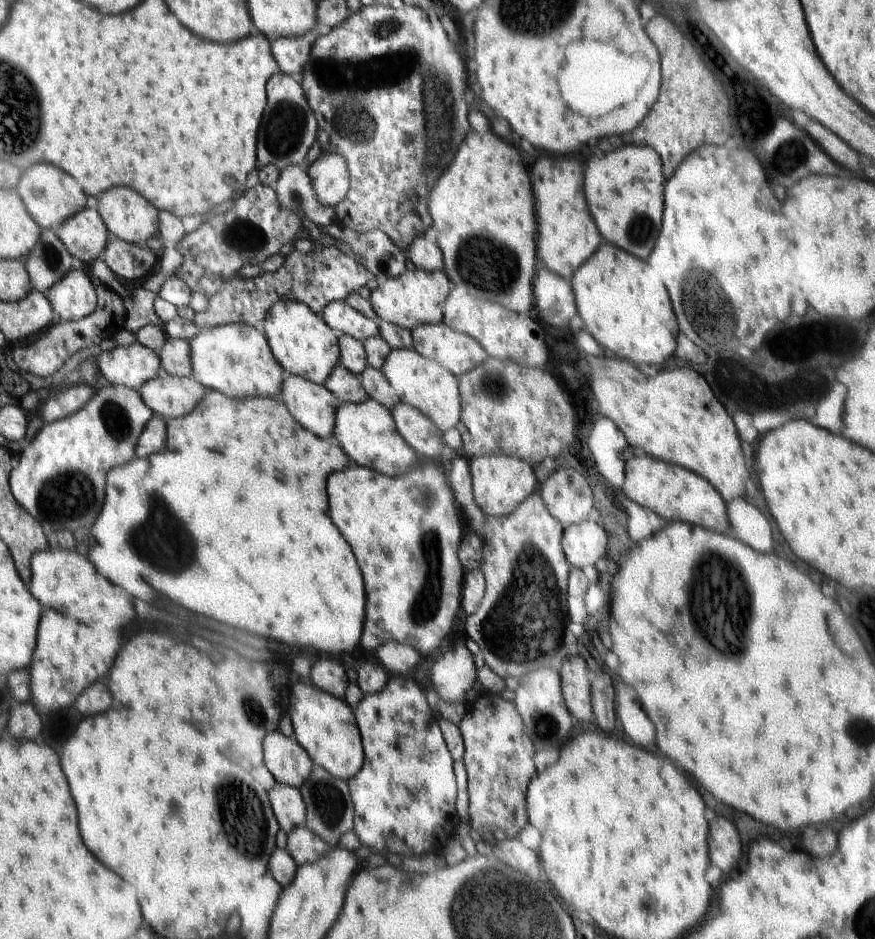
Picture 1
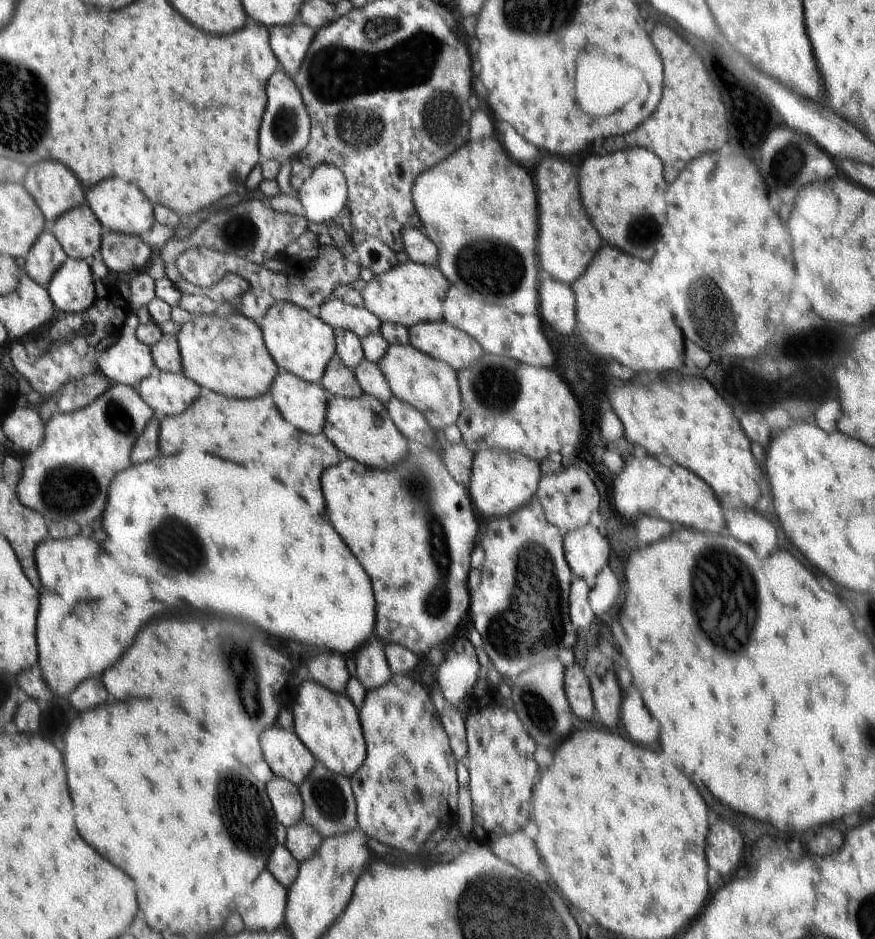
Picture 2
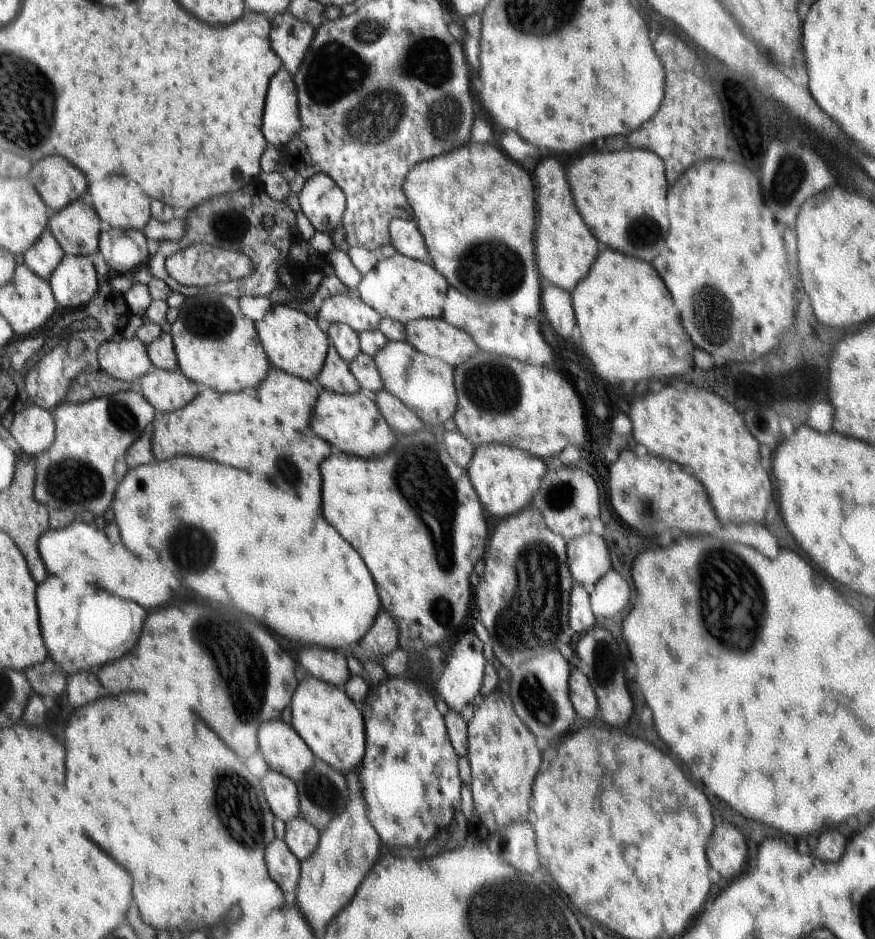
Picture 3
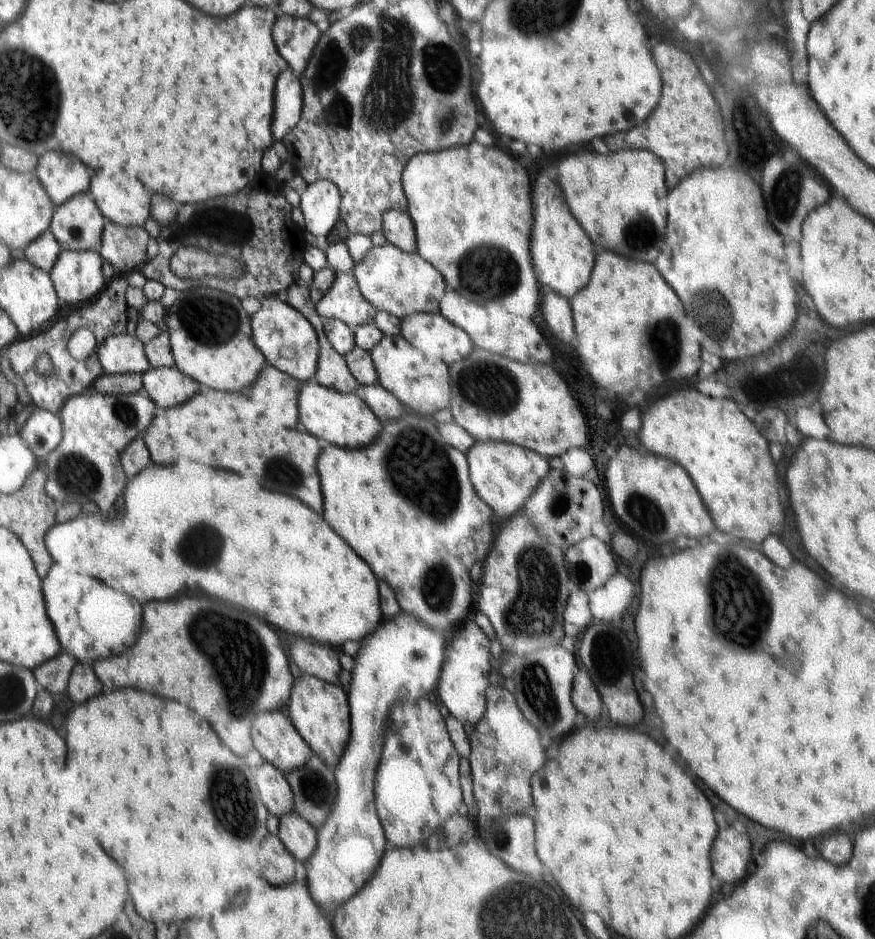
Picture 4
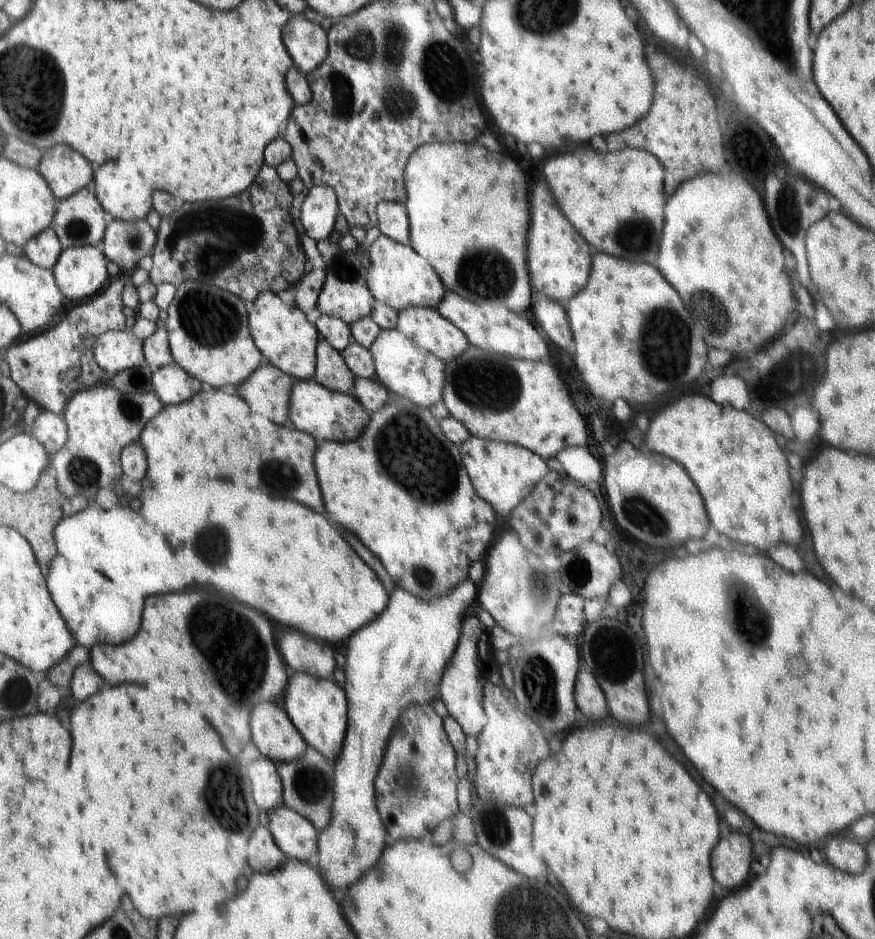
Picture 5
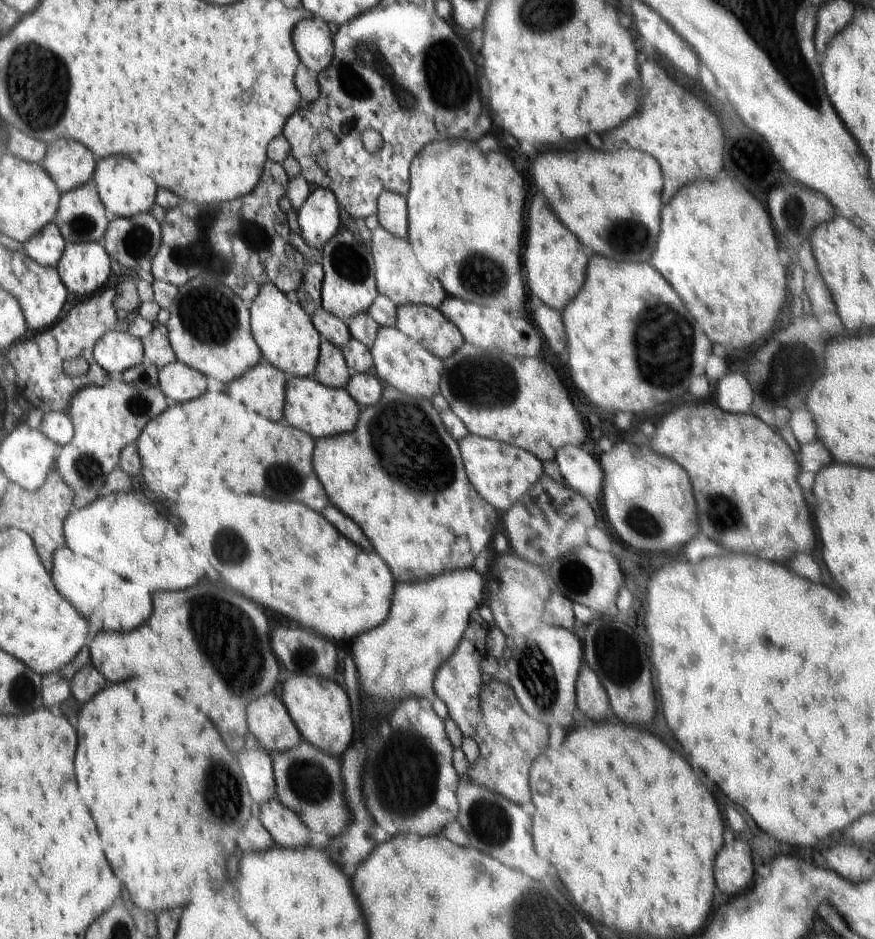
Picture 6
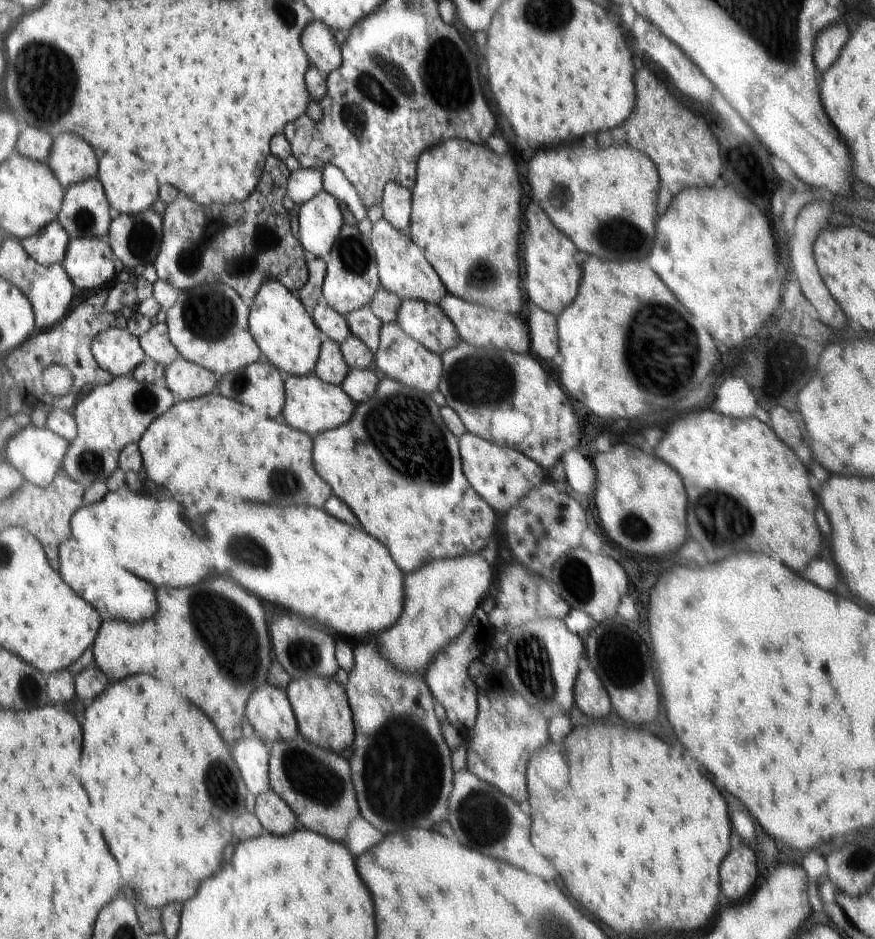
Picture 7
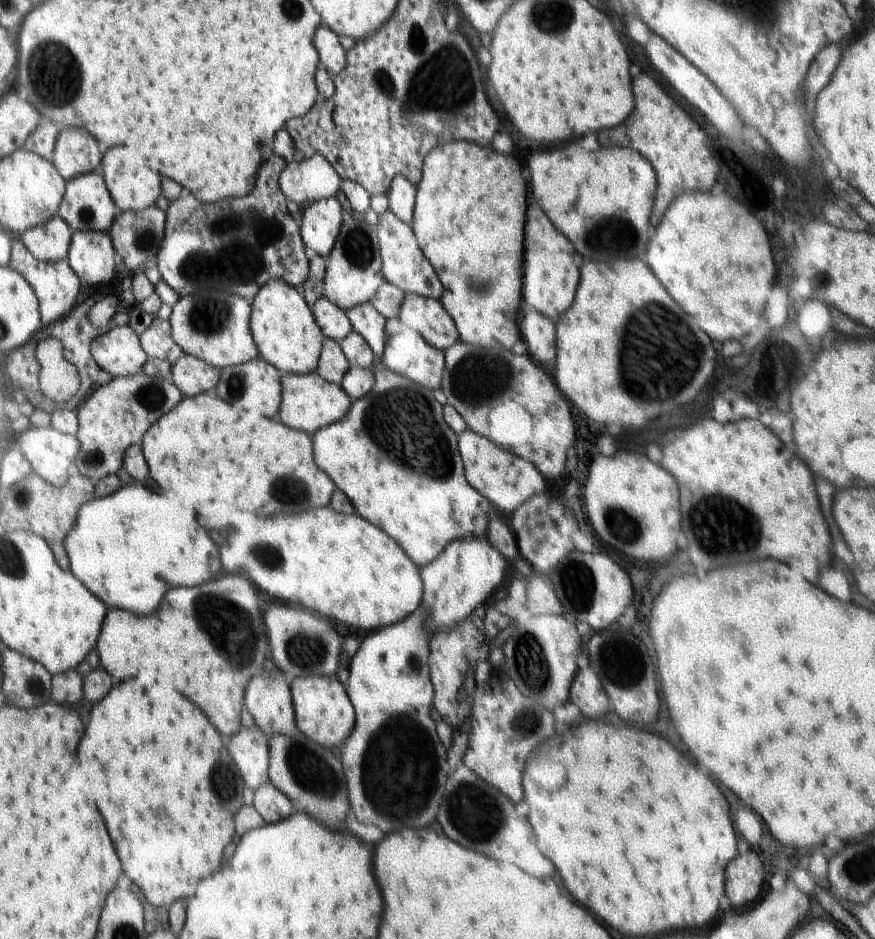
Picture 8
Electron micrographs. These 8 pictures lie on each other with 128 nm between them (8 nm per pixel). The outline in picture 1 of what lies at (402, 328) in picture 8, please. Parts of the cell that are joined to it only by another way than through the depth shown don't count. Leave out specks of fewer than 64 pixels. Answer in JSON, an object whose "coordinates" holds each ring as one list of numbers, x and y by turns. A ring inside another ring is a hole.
{"coordinates":[[413,346,408,350,391,349,381,371,398,395,399,402,421,410,442,433,458,424,462,412,459,379,438,362,426,360]]}

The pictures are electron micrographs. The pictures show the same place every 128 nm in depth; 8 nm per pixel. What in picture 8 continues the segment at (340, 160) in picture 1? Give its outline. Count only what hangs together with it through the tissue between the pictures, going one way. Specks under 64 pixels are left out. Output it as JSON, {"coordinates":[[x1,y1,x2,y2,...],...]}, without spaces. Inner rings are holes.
{"coordinates":[[336,196,311,202,299,227,305,248,326,259,336,244,342,220,343,209]]}

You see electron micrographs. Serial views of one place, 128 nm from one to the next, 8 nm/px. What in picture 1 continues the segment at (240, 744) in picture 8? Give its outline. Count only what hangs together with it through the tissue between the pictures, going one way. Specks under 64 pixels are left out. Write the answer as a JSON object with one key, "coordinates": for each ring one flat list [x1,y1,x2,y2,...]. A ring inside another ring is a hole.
{"coordinates":[[276,781,267,793,280,831,288,834,305,826,306,807,299,789]]}

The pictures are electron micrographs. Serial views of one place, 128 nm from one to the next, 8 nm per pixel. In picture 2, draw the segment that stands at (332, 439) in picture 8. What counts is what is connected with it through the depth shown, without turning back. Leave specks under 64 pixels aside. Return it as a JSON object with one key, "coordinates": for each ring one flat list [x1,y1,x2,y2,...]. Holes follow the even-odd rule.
{"coordinates":[[340,451,340,462,336,466,331,466,329,469,324,470,321,476,321,486,324,495,324,502,326,502,326,515,334,530,340,534,342,540,348,545,352,554,361,562,362,568,370,577,372,582,372,590,374,591,374,598,376,601,376,622,374,622,374,634,382,644,398,644,405,646,414,654,424,654,428,652,432,646,444,644,456,630,456,626,469,616,469,606,471,600,471,593,467,585,469,572,471,571,470,557,472,550,476,544,476,536,478,536,478,520,474,514,474,505,470,498,470,493,465,486,460,486,453,476,448,474,448,506,442,512,442,518,436,516,436,512,430,508,430,504,426,502,426,494,424,494,424,486,422,480,424,476,420,472,412,472,410,470,410,460,404,459,400,464,390,468,390,470,380,470,369,466,364,466,361,462,351,459,346,456,346,453]]}

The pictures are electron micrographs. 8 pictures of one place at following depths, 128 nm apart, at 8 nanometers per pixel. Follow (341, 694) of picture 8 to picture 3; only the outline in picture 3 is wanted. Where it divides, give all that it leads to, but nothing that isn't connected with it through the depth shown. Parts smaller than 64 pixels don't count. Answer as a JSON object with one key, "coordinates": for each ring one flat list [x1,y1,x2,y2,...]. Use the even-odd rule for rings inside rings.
{"coordinates":[[306,677,297,683,290,707,292,726,315,757,343,775,359,770,366,750,364,717,361,707,346,695,344,689]]}

